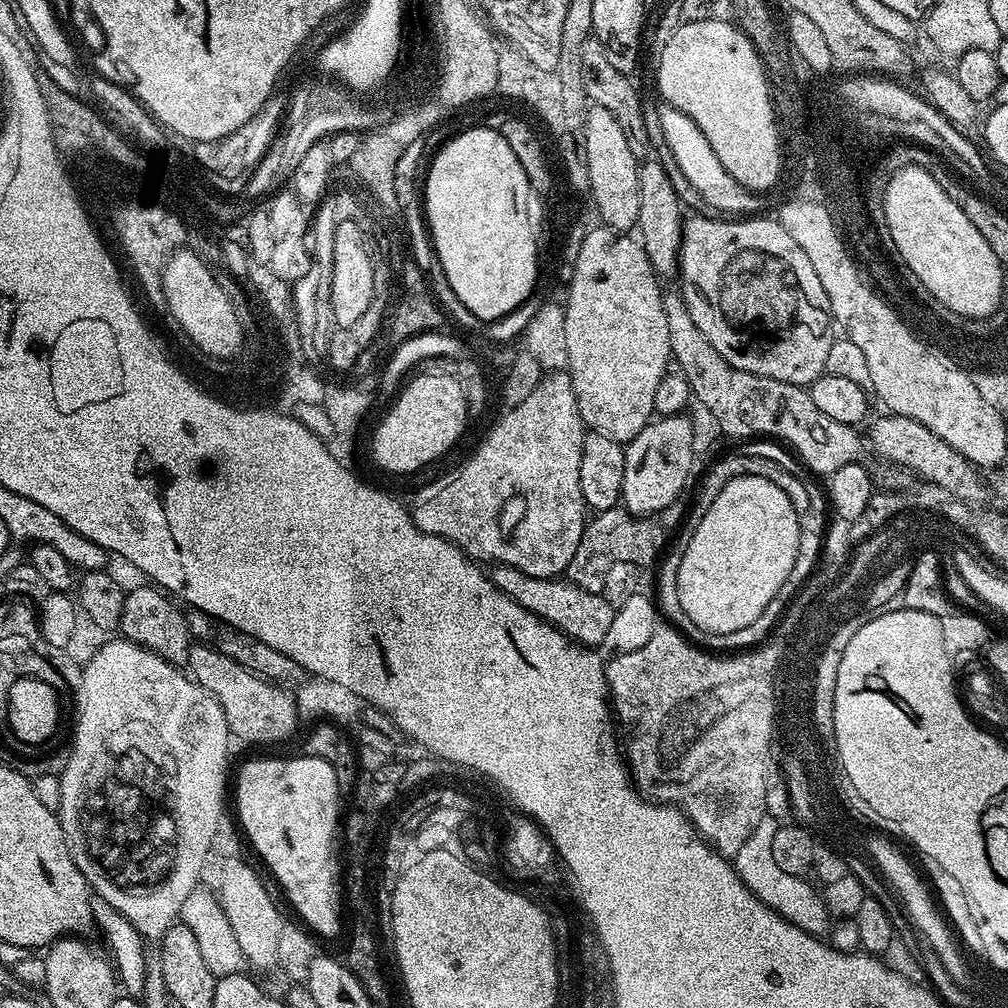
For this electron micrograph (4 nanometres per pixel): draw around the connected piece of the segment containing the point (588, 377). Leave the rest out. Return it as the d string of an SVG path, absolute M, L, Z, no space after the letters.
M597 226L586 234L585 240L578 250L577 262L573 268L573 276L570 284L567 285L568 305L563 305L562 311L565 314L566 324L566 354L568 355L568 365L566 371L572 377L574 386L574 398L578 402L578 414L582 418L585 429L606 434L606 438L614 438L621 442L629 442L644 427L646 427L654 416L654 393L658 382L667 370L667 362L672 359L670 350L670 333L666 331L666 310L662 306L660 297L661 285L658 283L656 271L650 266L650 258L646 258L646 250L640 245L639 239L631 235L617 232L615 228L607 226Z

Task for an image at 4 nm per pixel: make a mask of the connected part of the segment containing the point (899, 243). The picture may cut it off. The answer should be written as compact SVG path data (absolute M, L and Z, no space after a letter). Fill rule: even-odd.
M907 167L898 169L887 177L888 185L884 188L884 221L889 230L890 238L898 250L898 254L905 259L906 265L921 279L923 286L934 298L942 302L943 306L949 307L955 314L970 317L972 314L986 312L991 303L996 300L996 292L1000 287L1003 275L998 274L992 268L997 263L994 250L990 250L990 242L982 238L978 226L962 214L962 206L958 206L930 178L930 174L920 167Z

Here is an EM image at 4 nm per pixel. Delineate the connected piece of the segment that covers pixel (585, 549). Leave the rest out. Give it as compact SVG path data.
M672 503L655 518L641 518L631 514L623 506L595 513L582 530L584 539L582 547L574 550L574 558L570 558L567 579L587 592L603 593L606 586L606 570L610 570L614 562L634 562L641 566L652 563L655 565L669 543L670 533L681 523L682 508L679 506L679 503Z

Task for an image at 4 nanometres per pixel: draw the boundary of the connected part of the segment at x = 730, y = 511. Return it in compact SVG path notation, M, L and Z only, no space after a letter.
M735 476L722 486L722 494L710 502L710 510L702 514L686 554L682 554L682 566L678 566L678 602L686 610L686 618L710 634L734 634L734 630L743 630L750 626L770 598L778 594L782 582L797 571L796 555L800 552L800 520L790 498L774 482L757 476Z

